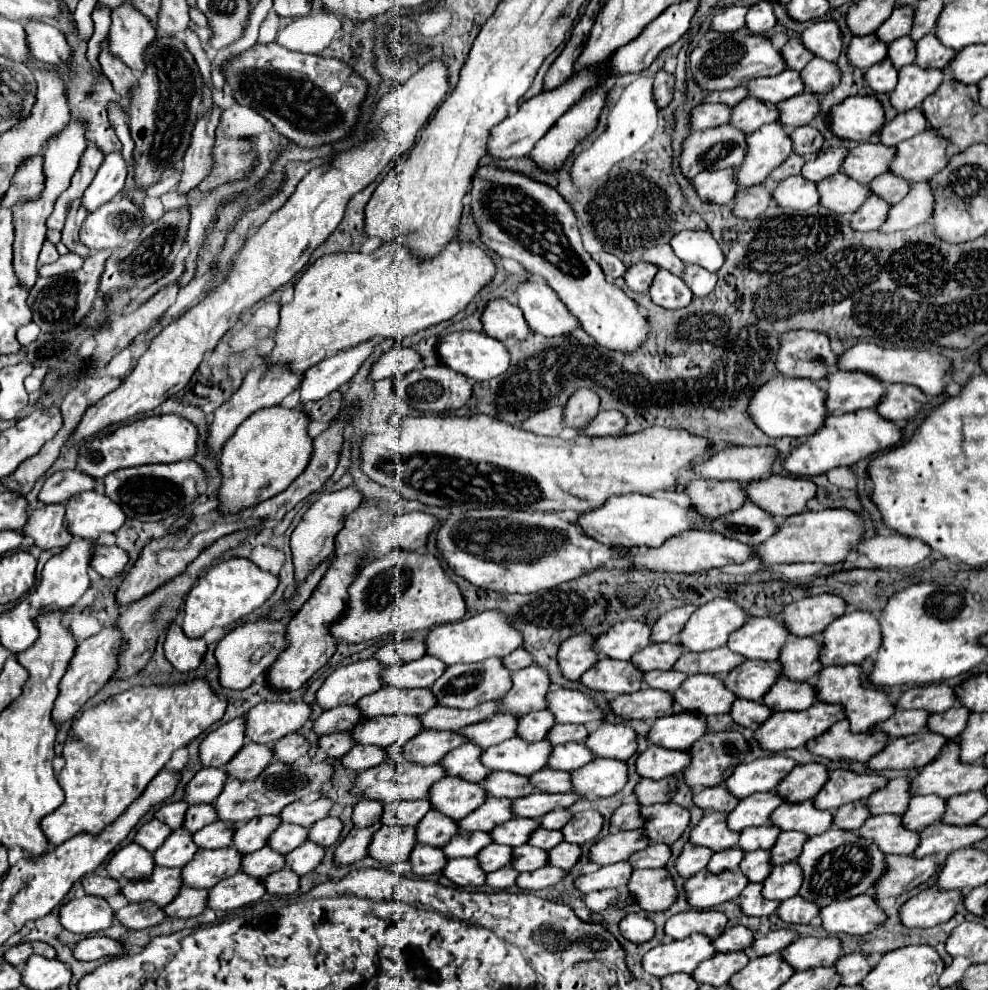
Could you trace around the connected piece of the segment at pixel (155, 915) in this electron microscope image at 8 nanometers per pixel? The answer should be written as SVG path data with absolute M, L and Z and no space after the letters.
M133 902L117 910L115 916L125 928L141 930L141 928L151 928L151 926L161 924L165 920L165 914L161 914L161 910L163 908L149 906L149 902Z

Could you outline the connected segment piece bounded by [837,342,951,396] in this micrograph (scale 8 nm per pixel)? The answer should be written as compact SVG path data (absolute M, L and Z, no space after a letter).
M859 342L859 344L847 348L839 356L837 368L849 370L849 372L857 370L857 372L873 374L873 378L877 378L883 384L891 384L891 382L913 384L913 386L921 388L925 394L937 396L943 392L945 376L947 376L947 370L951 368L951 360L937 352L921 352L921 350L913 350L913 348L881 348L871 342Z

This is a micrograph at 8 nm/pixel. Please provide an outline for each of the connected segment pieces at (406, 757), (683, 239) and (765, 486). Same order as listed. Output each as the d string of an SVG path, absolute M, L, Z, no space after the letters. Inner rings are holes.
M423 730L419 736L411 738L405 744L393 744L387 748L391 762L405 764L405 762L419 762L419 764L433 764L441 762L449 750L467 744L469 740L459 732L449 730ZM421 756L439 756L439 758L421 758Z
M701 230L677 232L671 240L671 246L675 254L681 258L681 262L703 266L709 272L717 272L725 262L721 246L709 232Z
M769 476L743 486L747 498L763 510L769 510L775 520L807 510L807 500L815 496L815 484L809 478L795 476Z

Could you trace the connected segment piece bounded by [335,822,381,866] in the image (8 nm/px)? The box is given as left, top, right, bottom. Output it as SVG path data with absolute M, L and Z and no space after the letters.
M377 822L377 826L367 826L367 828L353 828L349 832L349 836L341 842L341 846L335 850L335 860L337 864L345 866L345 864L353 864L361 858L365 858L365 850L369 848L369 838L373 838L373 830L379 830L381 822Z

